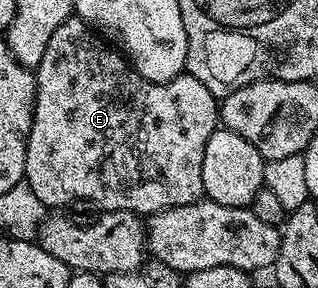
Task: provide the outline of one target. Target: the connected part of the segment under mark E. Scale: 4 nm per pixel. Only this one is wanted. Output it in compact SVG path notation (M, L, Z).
M71 16L52 32L52 40L48 40L48 48L44 48L44 60L36 68L38 91L34 101L34 123L28 136L28 152L26 153L25 181L40 196L40 200L47 208L61 206L66 208L70 202L76 200L94 201L103 211L131 210L143 216L158 216L168 209L178 205L188 205L199 201L203 197L204 180L204 148L214 130L220 126L220 102L200 80L196 80L188 73L180 73L167 82L149 82L144 80L132 69L129 61L94 27L88 25L83 18Z

